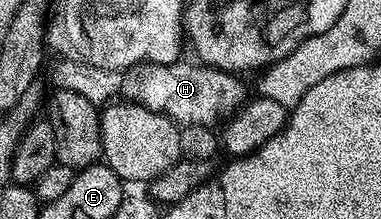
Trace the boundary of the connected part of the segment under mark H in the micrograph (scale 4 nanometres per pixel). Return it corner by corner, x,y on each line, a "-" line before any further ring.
200,62
185,64
138,64
125,81
126,101
142,104
170,116
178,126
194,124
216,129
241,111
247,103
245,84
240,75
210,68

